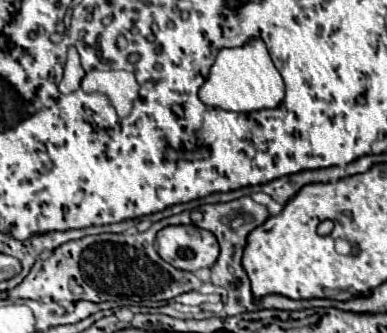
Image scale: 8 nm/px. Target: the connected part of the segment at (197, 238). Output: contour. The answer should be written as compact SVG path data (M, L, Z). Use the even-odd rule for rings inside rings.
M194 224L168 226L158 232L158 254L178 270L196 272L216 264L220 246L214 234Z

